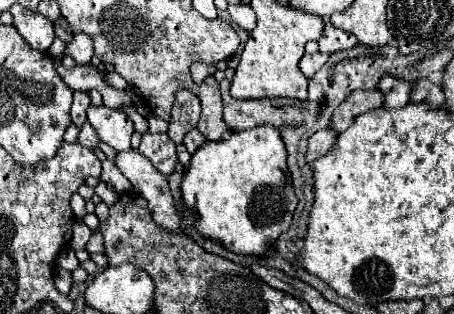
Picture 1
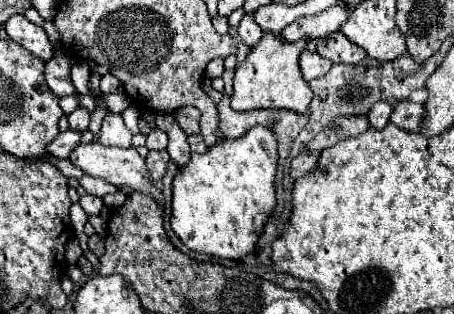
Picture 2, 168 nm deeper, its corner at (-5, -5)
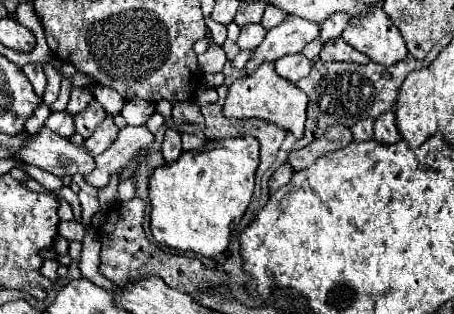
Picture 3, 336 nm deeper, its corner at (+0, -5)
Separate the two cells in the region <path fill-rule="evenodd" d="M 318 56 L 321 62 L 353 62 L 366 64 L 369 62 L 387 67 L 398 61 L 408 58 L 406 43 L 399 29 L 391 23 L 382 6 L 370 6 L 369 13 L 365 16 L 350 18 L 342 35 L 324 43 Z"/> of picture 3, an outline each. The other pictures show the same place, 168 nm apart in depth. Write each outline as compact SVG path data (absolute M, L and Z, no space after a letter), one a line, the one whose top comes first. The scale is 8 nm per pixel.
M381 5L370 6L369 13L365 14L365 16L350 18L340 37L346 43L349 43L351 47L357 49L357 51L367 55L370 62L380 64L380 66L387 67L388 65L394 65L394 63L409 57L408 49L401 32L391 23Z
M342 37L333 39L324 43L323 49L318 56L321 62L353 62L359 64L366 64L370 62L369 57L360 53L354 47L351 47L349 43L346 43Z

